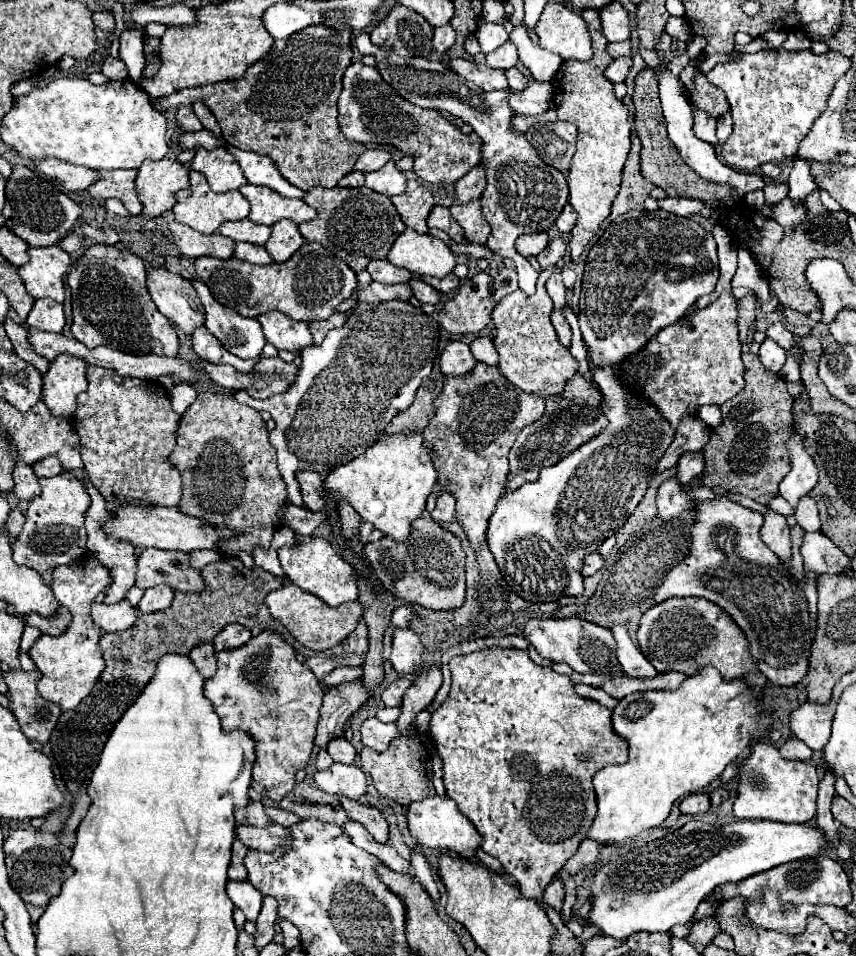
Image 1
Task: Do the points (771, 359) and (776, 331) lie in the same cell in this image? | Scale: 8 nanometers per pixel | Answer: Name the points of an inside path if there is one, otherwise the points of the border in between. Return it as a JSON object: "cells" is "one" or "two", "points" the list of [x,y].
{"cells":"two","points":[[766,338],[774,340],[777,344],[779,344],[779,346],[784,347],[784,349],[786,349],[786,351],[789,354]]}

